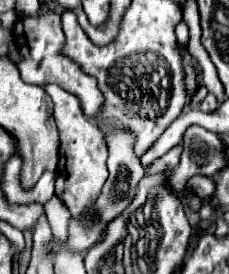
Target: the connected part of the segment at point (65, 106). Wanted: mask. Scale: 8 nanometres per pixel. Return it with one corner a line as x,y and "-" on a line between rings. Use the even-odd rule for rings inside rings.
46,85
44,91
54,101
54,119
60,131
60,161
56,169
56,197
70,209
74,217
84,215
84,211
96,201
104,181
108,179
106,157
108,149
104,145
104,135
84,117
80,101
72,93
60,89
58,85

